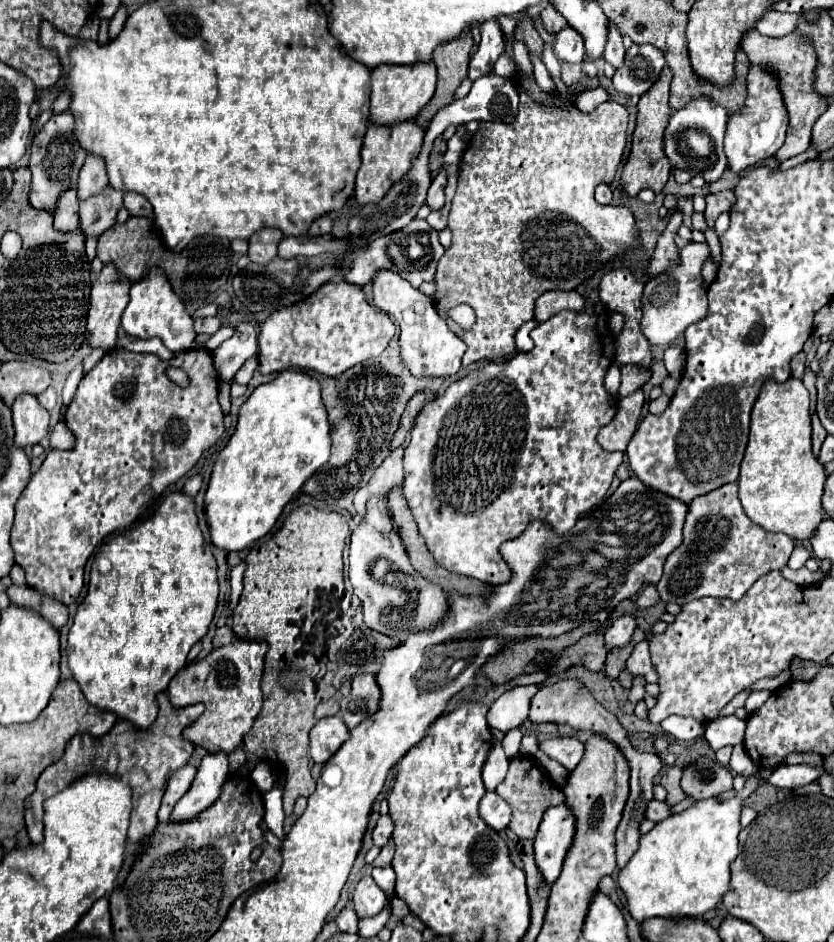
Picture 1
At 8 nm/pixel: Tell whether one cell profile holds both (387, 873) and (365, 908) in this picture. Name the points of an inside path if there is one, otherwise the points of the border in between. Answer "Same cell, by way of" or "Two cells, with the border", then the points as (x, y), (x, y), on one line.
Two cells, with the border (370, 874), (375, 878), (375, 881), (380, 885), (380, 888), (382, 888), (382, 890), (387, 894), (387, 897), (390, 900)

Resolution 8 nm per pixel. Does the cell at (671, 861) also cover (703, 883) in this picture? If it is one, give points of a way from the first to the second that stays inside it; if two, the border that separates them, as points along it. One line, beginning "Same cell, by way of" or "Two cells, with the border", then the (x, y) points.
Same cell, by way of (681, 862)

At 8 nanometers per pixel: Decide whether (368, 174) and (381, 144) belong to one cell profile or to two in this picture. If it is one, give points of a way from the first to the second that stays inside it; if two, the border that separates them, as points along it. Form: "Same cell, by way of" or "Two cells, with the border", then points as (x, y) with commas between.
Same cell, by way of (378, 160)

